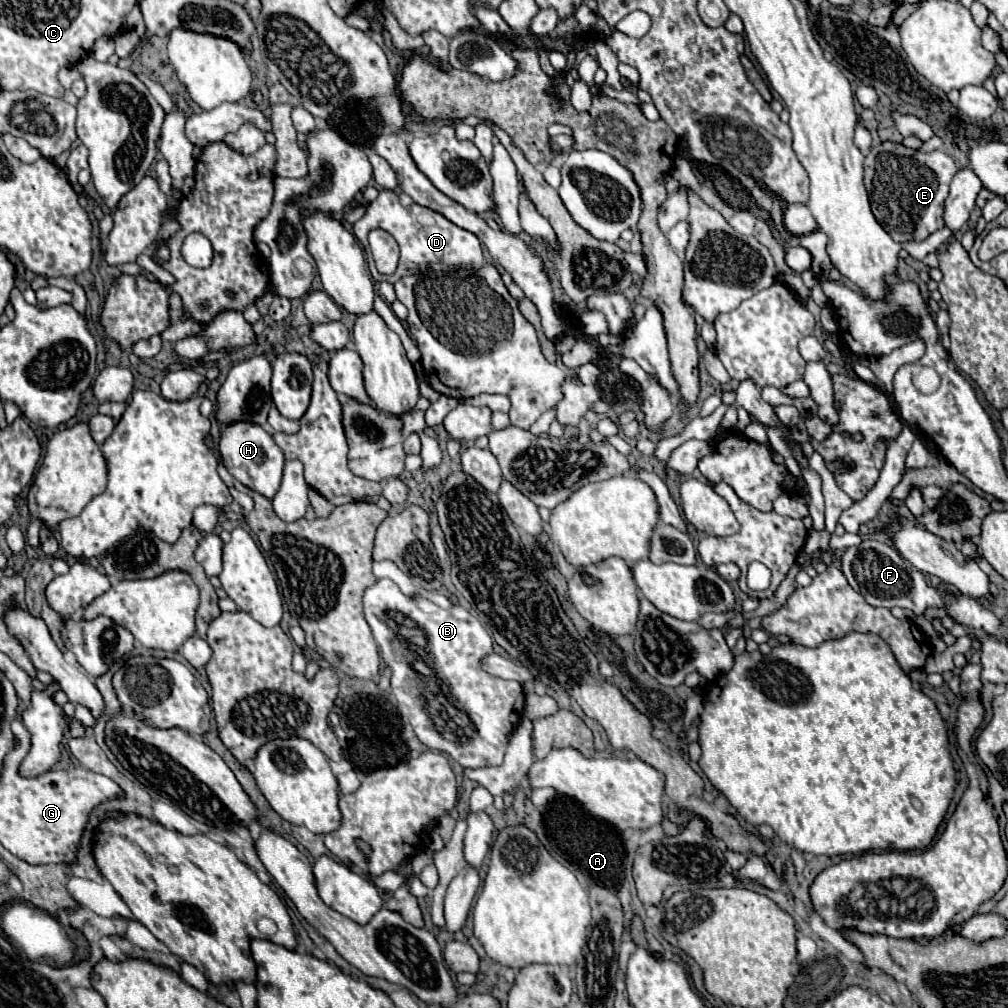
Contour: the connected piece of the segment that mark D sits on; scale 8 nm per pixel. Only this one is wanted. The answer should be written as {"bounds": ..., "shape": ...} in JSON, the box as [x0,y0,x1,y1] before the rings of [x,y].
{"bounds":[353,189,485,283],"shape":[[[381,189],[379,197],[373,203],[367,205],[367,213],[353,225],[353,233],[363,245],[365,259],[371,259],[369,245],[367,245],[367,233],[371,229],[385,229],[387,233],[391,233],[395,237],[395,241],[399,243],[399,249],[401,249],[399,267],[393,275],[385,277],[381,273],[377,273],[375,267],[369,267],[375,281],[395,283],[401,277],[405,277],[405,273],[415,273],[415,271],[427,269],[435,263],[445,263],[445,265],[451,265],[451,267],[473,267],[473,269],[481,269],[481,265],[485,263],[481,241],[473,233],[457,227],[455,223],[445,219],[441,213],[435,213],[427,207],[417,205],[417,203],[413,203],[411,207],[403,207],[399,203],[399,197],[389,189]]]}

